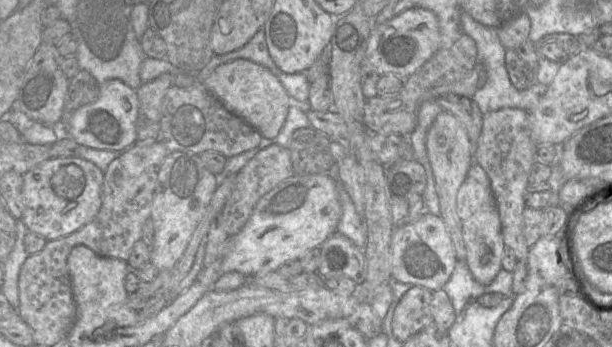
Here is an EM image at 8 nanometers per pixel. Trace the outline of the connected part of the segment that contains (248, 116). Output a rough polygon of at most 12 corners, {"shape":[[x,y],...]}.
{"shape":[[247,59],[203,82],[263,137],[278,135],[290,96]]}

